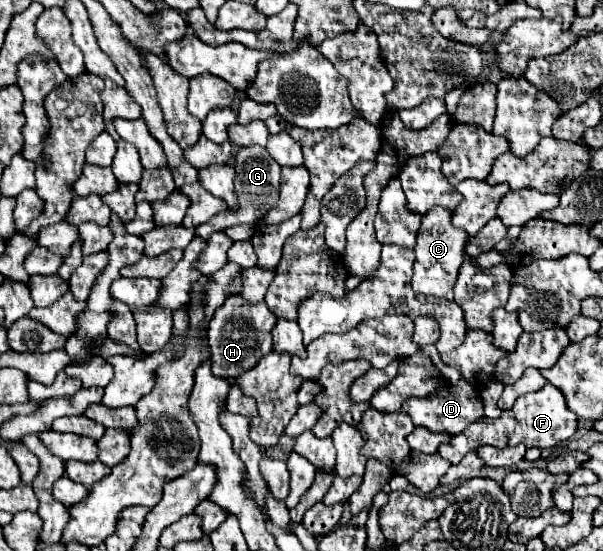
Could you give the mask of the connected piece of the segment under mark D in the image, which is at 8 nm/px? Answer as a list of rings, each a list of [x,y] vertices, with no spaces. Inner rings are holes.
[[[460,379],[458,385],[442,385],[430,397],[424,397],[424,399],[412,397],[412,399],[404,401],[402,411],[412,417],[416,427],[424,427],[432,433],[448,433],[452,437],[452,435],[458,435],[462,429],[466,429],[466,425],[478,421],[478,417],[484,415],[484,405],[482,405],[480,391],[474,385]]]

